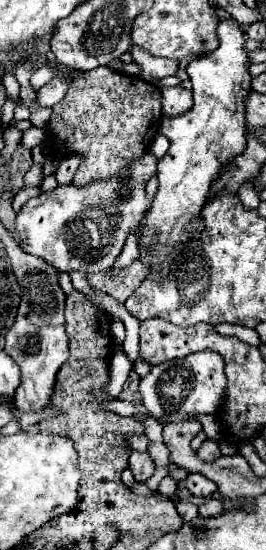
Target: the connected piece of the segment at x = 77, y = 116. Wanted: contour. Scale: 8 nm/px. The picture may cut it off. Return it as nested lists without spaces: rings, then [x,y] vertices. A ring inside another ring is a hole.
[[[95,68],[89,72],[63,72],[63,74],[71,76],[71,80],[69,80],[69,90],[65,98],[53,106],[53,114],[47,124],[49,140],[45,138],[43,142],[47,156],[55,156],[59,160],[65,156],[79,154],[83,162],[79,164],[79,170],[73,176],[73,186],[81,186],[81,188],[93,184],[95,180],[103,182],[107,178],[113,178],[115,174],[127,174],[131,162],[135,158],[141,158],[143,152],[147,152],[149,144],[157,134],[159,116],[161,116],[159,88],[137,76],[131,78],[111,68]]]

